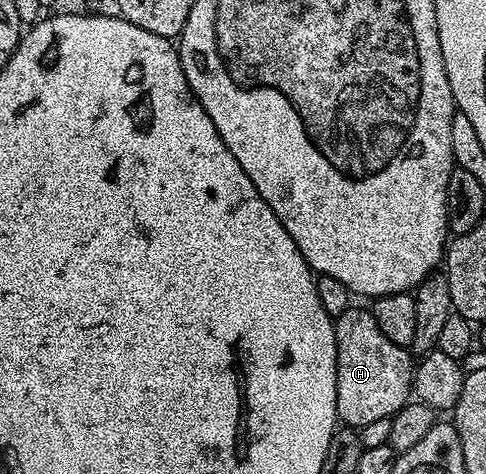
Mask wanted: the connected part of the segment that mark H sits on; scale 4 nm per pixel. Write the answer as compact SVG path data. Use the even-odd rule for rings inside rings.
M352 305L334 320L337 341L337 413L340 424L362 429L373 421L390 419L397 414L413 395L413 355L408 348L393 345L372 317L366 306Z

